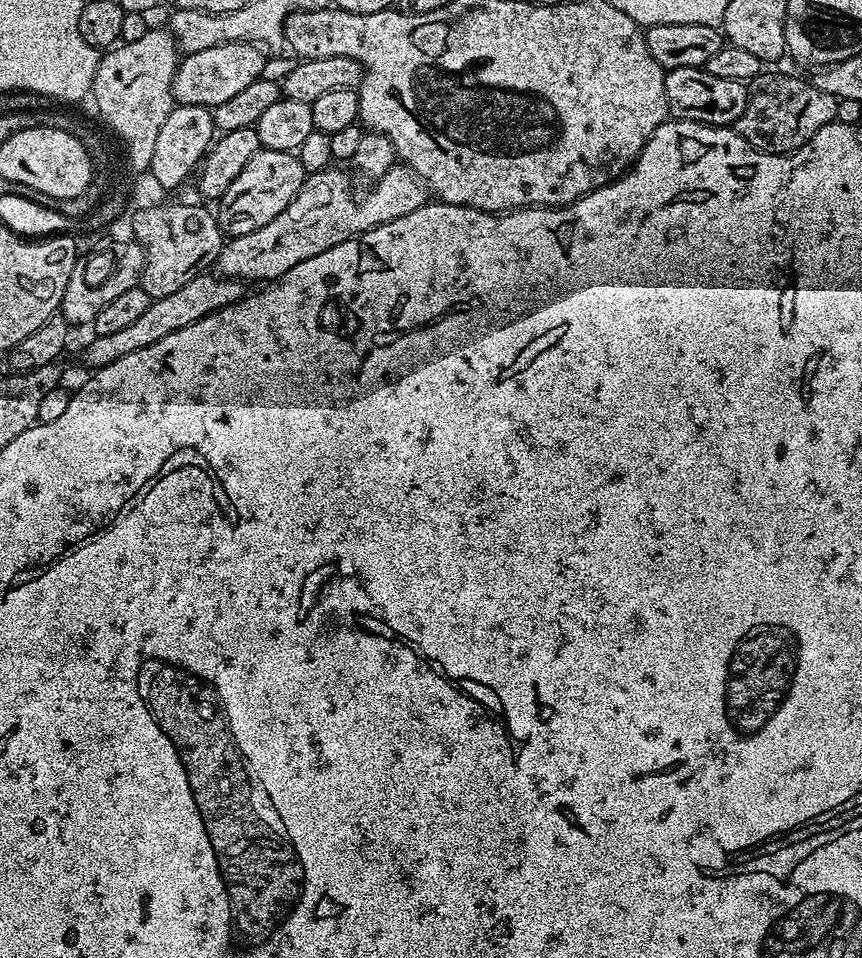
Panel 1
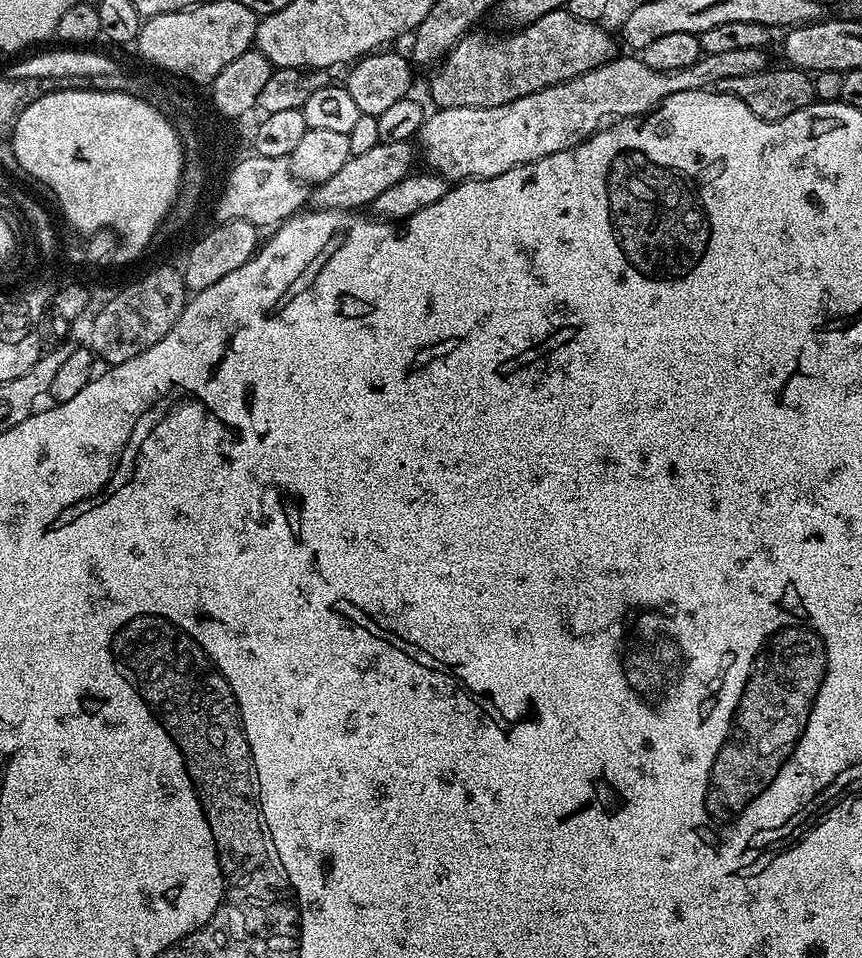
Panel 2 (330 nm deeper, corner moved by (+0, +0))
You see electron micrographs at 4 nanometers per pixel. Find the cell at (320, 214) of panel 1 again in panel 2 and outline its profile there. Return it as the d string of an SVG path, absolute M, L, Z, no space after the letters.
M759 48L754 50L725 50L722 54L701 55L699 60L690 66L682 66L682 70L650 70L642 58L632 54L617 55L602 66L584 72L561 84L549 84L547 88L534 94L526 94L526 98L514 98L514 102L506 102L502 106L458 106L457 108L436 108L425 119L418 133L418 152L431 171L445 176L450 182L465 180L492 180L498 174L506 174L506 170L514 170L523 164L546 158L550 154L558 154L562 150L570 150L578 146L589 136L595 134L602 122L626 116L643 117L655 110L670 94L682 94L682 90L695 88L715 89L722 78L739 78L742 74L758 74L764 71L765 53Z

